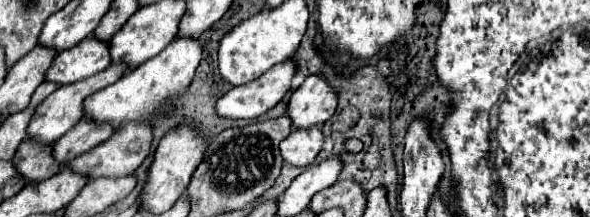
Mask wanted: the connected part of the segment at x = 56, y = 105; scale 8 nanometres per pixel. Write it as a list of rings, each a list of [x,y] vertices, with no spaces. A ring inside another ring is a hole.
[[[109,65],[107,69],[103,69],[101,73],[93,75],[93,77],[87,77],[85,81],[77,81],[73,85],[61,85],[57,91],[53,91],[39,107],[37,107],[37,113],[33,115],[31,123],[29,123],[29,137],[31,139],[37,139],[37,141],[43,141],[43,143],[55,143],[65,131],[69,131],[71,127],[75,127],[79,123],[79,119],[85,115],[83,111],[83,101],[85,97],[93,95],[95,91],[115,83],[123,73],[125,73],[125,65]]]

